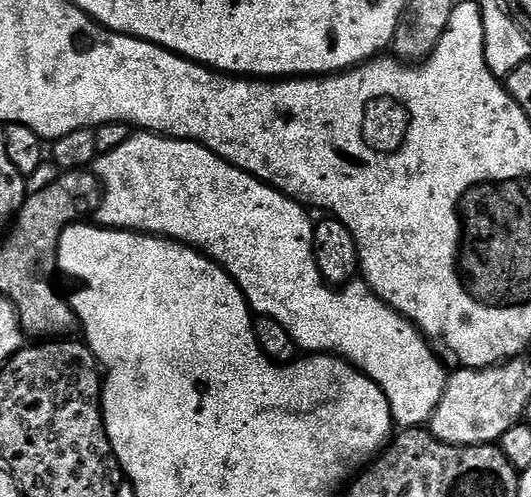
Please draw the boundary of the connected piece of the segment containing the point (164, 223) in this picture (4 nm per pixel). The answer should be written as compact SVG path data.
M93 129L77 130L57 139L51 145L50 154L54 164L63 171L85 169L91 165L90 162L94 158L98 160L98 163L92 166L93 173L98 175L98 180L102 183L102 203L96 215L97 225L104 226L107 230L132 230L143 234L153 234L159 238L173 238L175 242L183 242L185 246L192 246L195 250L202 251L217 266L223 266L230 273L232 280L242 289L242 295L246 298L247 304L250 305L251 311L255 315L276 320L276 324L284 324L284 329L288 331L288 336L292 336L294 345L299 351L310 354L333 354L339 358L345 358L351 366L355 366L362 373L367 374L384 392L390 405L390 417L397 425L399 422L399 427L422 428L429 423L430 417L433 416L440 404L440 396L444 396L448 369L446 370L445 364L434 355L435 347L431 345L426 335L402 314L397 314L387 302L380 301L371 292L365 281L355 280L341 289L326 285L314 259L314 227L316 222L315 219L312 220L306 215L308 210L303 203L295 202L293 198L289 198L281 190L277 190L275 186L269 186L268 183L261 182L259 178L253 178L248 172L230 165L229 162L225 162L223 158L216 156L198 142L185 142L182 138L167 138L160 134L134 132L131 133L128 140L124 140L124 144L120 144L120 148L112 148L112 152L107 154L98 154L95 148Z

